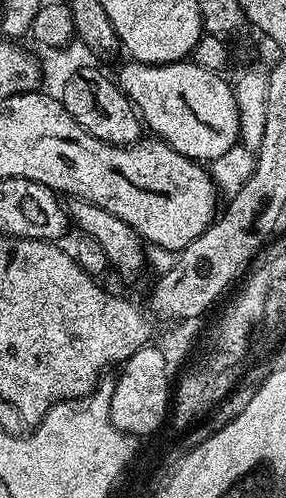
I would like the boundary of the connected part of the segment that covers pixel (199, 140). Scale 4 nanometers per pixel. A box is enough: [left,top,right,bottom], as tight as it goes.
[116,60,240,164]

